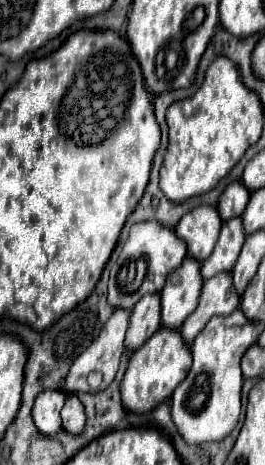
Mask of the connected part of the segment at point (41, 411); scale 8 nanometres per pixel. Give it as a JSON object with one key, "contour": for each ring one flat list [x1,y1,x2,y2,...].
{"contour":[[48,389,36,397,32,417,40,433,56,435,62,429,60,409,64,407,64,401,66,401,66,393,62,389]]}

